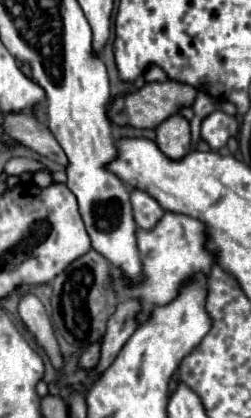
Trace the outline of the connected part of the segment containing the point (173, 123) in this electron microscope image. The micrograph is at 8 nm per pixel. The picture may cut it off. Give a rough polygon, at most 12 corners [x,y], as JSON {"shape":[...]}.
{"shape":[[172,115],[156,127],[156,145],[172,161],[190,151],[190,125]]}

